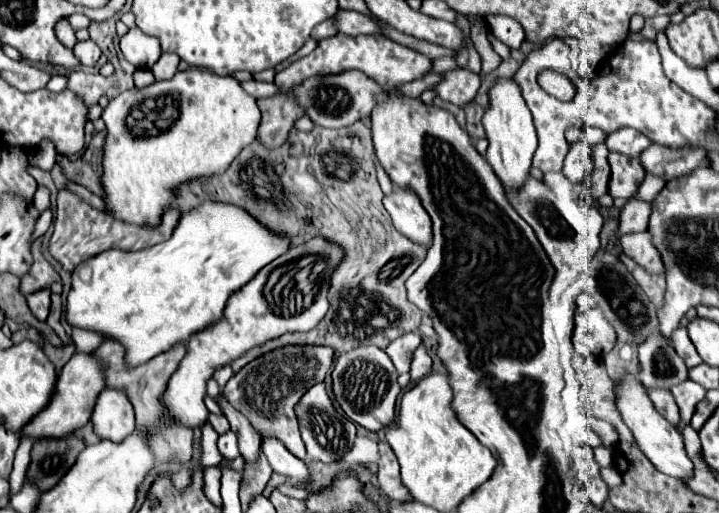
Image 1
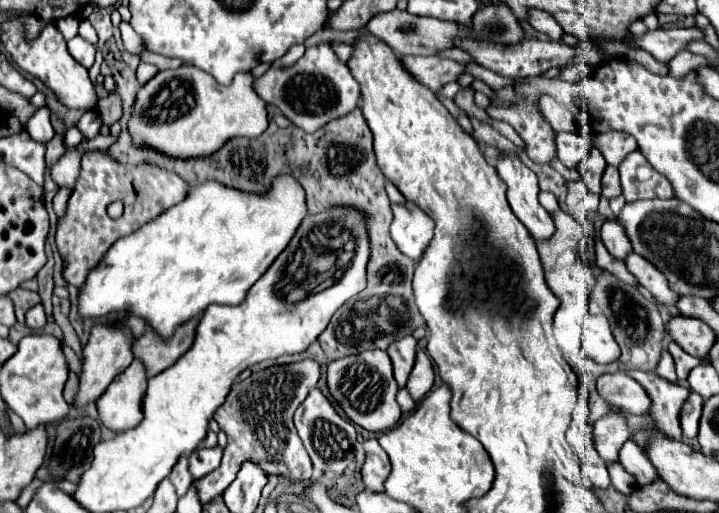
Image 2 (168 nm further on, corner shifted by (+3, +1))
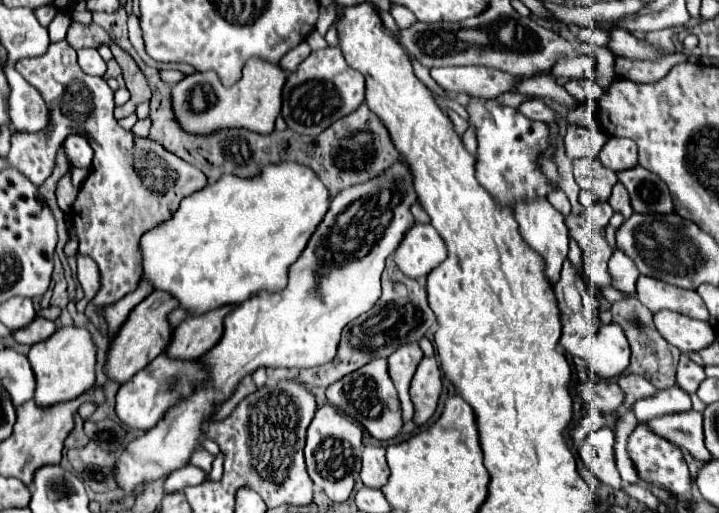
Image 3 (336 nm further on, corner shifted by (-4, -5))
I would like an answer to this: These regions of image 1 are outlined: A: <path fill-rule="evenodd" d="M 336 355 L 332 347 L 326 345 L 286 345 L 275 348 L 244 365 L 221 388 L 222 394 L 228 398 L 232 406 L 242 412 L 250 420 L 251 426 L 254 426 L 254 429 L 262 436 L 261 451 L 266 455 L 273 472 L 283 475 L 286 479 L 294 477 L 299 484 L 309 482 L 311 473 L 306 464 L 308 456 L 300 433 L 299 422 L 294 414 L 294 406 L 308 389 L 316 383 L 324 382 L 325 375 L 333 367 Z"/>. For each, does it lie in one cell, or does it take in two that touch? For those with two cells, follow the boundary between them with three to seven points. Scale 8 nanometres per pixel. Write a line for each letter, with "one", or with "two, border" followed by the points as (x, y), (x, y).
A: two, border (262, 436), (276, 436), (291, 452), (305, 460)

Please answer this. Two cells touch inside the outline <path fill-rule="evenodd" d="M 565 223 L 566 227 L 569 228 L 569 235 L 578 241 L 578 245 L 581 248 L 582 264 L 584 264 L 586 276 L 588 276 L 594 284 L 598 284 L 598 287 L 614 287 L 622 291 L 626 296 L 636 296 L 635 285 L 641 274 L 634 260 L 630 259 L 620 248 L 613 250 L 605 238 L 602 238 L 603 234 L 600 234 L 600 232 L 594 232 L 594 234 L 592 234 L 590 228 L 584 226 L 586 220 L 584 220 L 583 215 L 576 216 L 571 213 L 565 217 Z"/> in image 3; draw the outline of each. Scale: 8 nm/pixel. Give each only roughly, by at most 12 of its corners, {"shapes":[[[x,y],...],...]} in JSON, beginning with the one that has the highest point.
{"shapes":[[[583,215],[565,217],[578,241],[586,276],[613,287],[608,271],[613,249],[603,234],[590,232]],[[620,248],[608,264],[613,287],[636,296],[638,266]]]}

